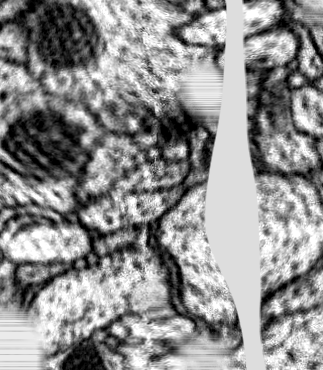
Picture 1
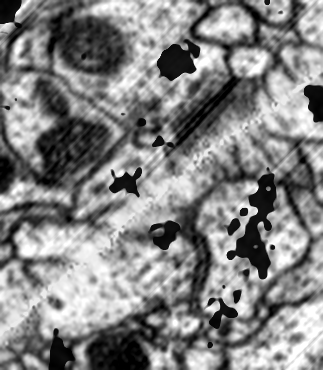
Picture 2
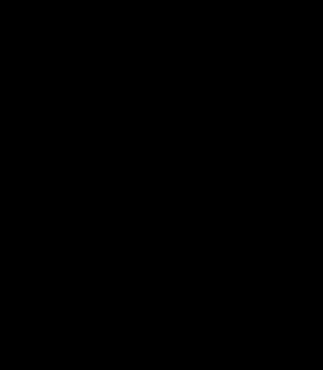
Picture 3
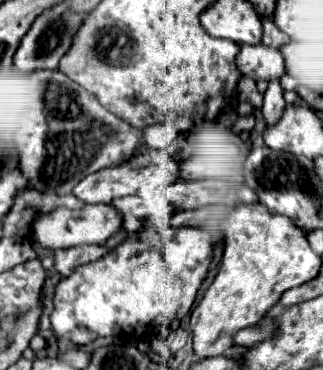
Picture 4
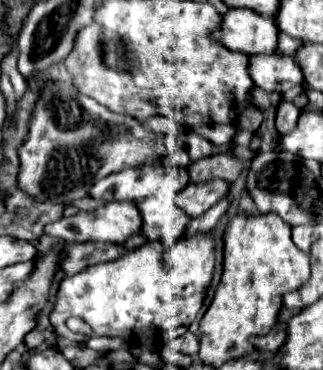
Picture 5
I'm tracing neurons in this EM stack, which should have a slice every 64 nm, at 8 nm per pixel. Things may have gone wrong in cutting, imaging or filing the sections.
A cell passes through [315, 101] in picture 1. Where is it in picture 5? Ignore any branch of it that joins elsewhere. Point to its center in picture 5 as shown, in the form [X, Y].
[314, 138]

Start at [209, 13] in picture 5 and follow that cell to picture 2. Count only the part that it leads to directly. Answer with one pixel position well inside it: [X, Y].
[136, 58]

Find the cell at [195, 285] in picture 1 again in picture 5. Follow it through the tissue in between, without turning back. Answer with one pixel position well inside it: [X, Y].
[260, 262]

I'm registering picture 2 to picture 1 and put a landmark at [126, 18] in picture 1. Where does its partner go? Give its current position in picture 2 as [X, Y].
[149, 24]

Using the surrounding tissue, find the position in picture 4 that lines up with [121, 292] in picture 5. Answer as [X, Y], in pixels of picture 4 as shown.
[115, 289]

